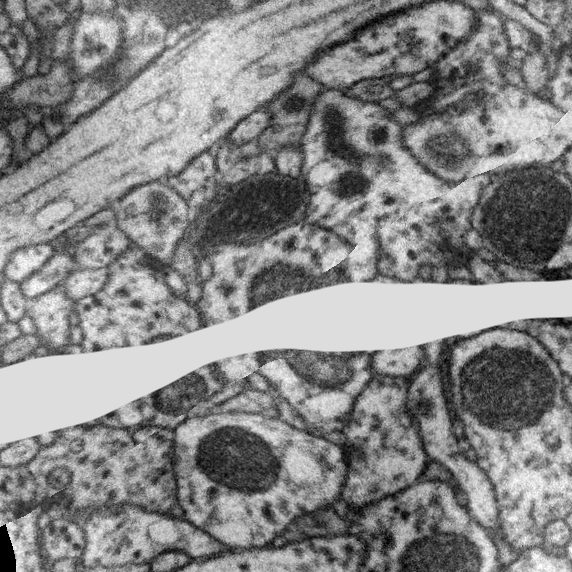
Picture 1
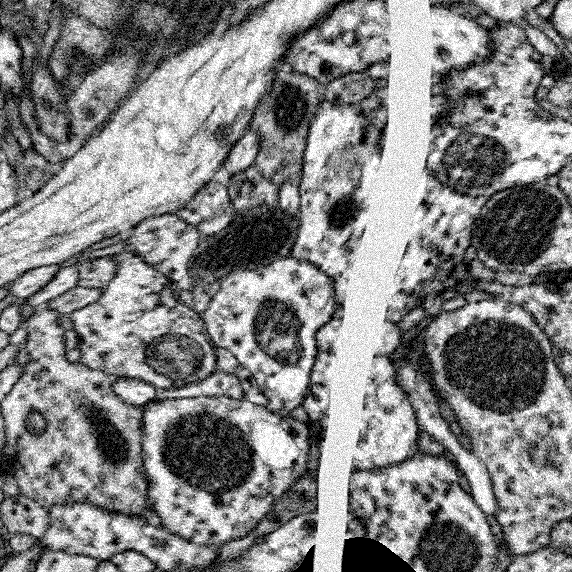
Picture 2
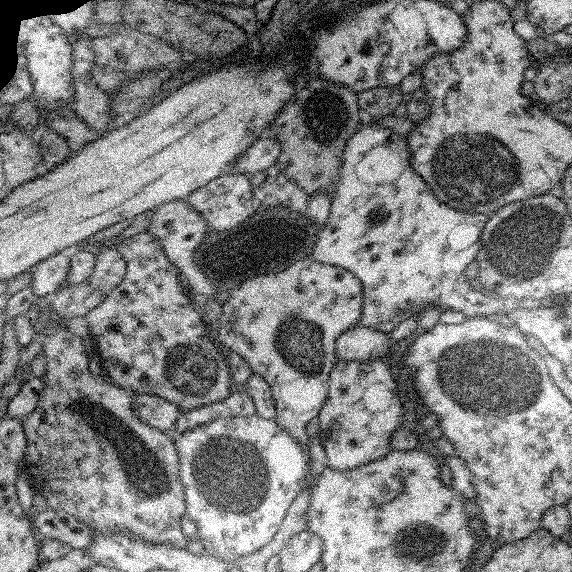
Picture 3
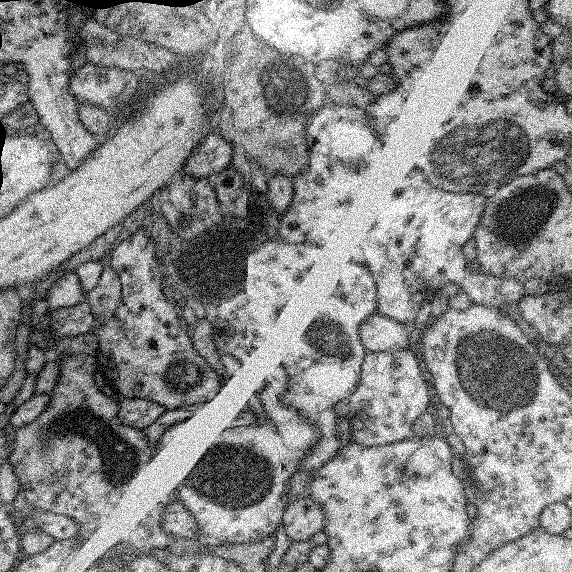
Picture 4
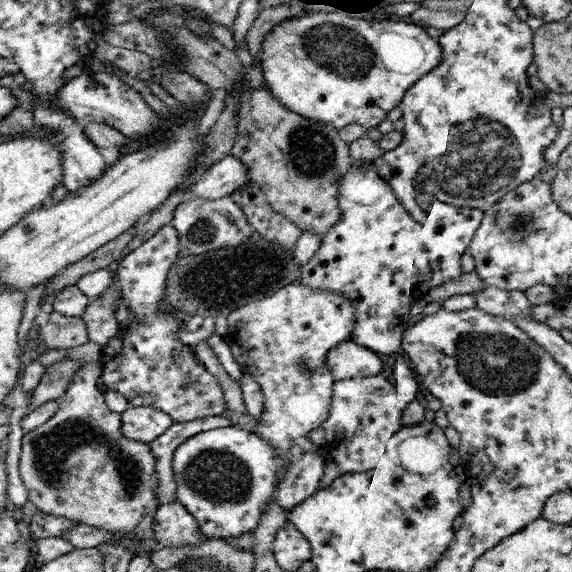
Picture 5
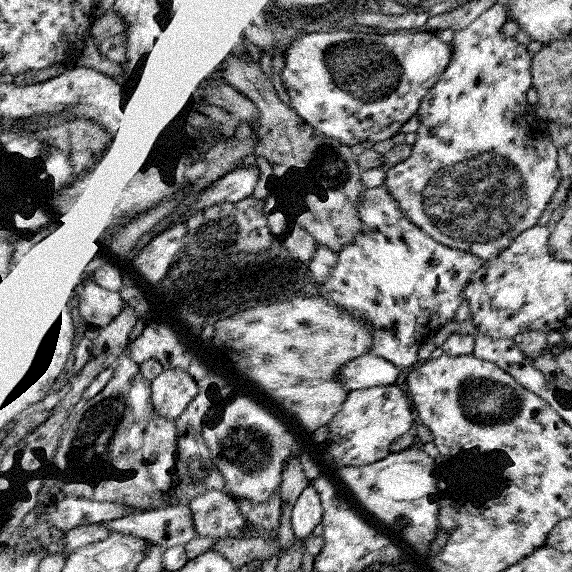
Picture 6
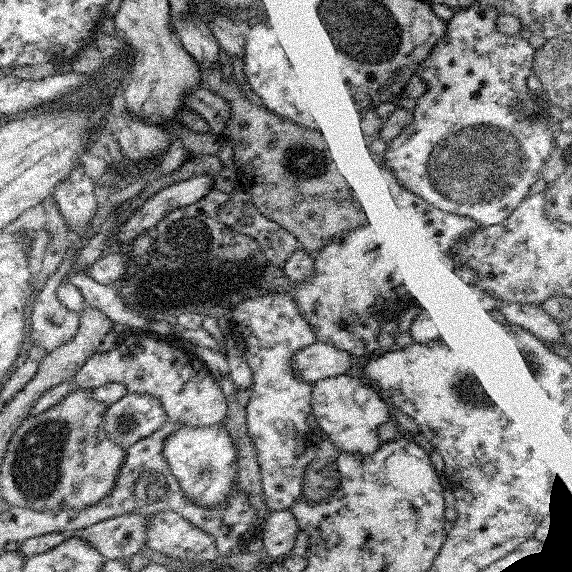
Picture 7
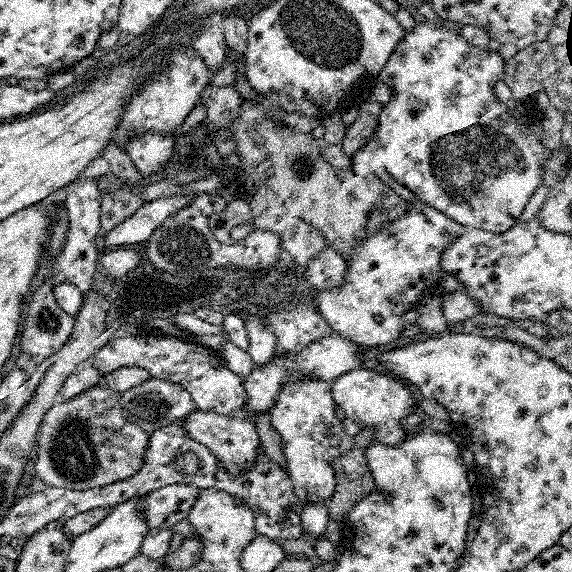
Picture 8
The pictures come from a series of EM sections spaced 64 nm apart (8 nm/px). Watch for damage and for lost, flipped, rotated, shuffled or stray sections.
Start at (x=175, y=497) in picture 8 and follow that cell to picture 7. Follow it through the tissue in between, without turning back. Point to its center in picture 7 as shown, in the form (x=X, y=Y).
(x=120, y=538)

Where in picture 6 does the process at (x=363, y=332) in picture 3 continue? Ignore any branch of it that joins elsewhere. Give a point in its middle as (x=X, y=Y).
(x=367, y=372)

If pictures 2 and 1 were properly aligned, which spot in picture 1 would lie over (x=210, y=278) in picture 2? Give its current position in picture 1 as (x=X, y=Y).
(x=202, y=264)

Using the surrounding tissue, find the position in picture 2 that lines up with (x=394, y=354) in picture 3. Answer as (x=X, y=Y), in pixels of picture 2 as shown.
(x=399, y=348)

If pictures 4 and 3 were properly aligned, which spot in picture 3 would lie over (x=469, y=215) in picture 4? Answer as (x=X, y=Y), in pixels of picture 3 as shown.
(x=470, y=240)

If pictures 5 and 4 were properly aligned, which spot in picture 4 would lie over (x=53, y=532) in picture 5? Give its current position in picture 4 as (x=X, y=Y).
(x=40, y=522)

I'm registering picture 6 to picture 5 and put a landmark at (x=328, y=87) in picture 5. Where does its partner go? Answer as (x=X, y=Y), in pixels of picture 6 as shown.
(x=349, y=104)

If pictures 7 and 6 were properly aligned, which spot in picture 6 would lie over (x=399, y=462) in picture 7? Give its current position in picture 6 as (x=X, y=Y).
(x=399, y=468)

